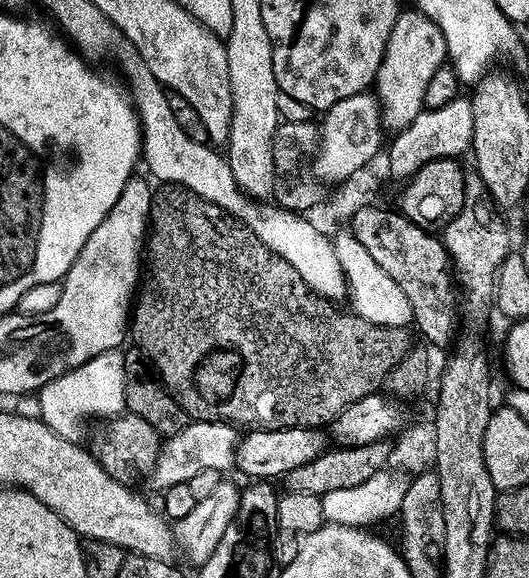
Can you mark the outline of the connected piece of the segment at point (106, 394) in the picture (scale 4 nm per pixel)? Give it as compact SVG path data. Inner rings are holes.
M113 350L50 380L37 395L40 419L57 435L78 442L82 438L83 423L89 417L112 419L118 416L125 406L124 362L124 354L120 350Z

